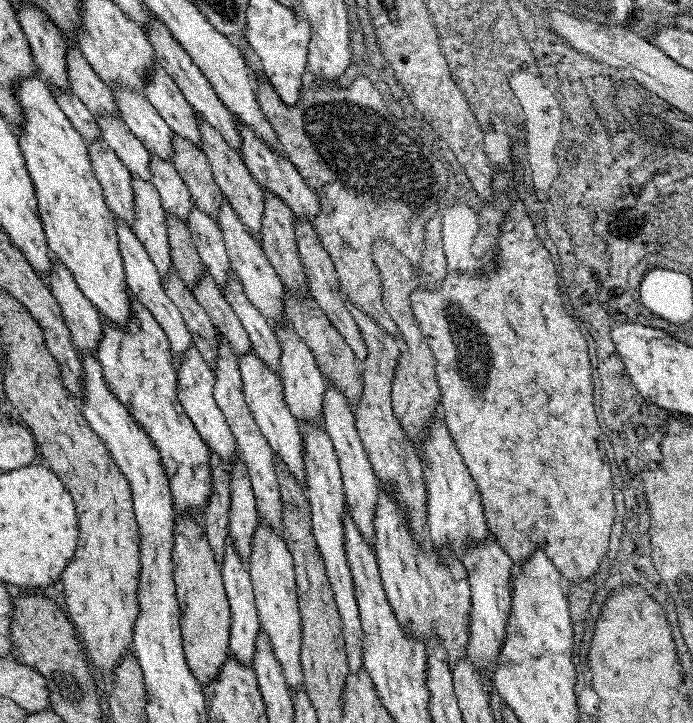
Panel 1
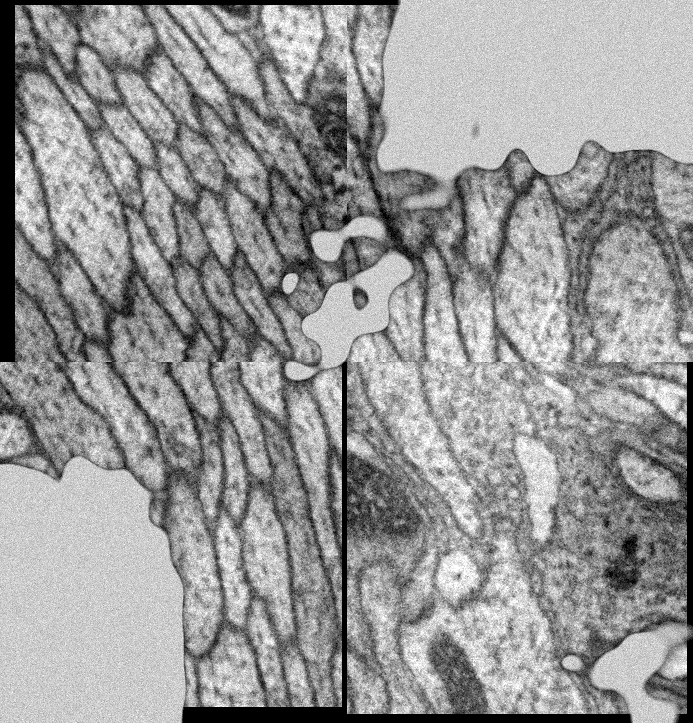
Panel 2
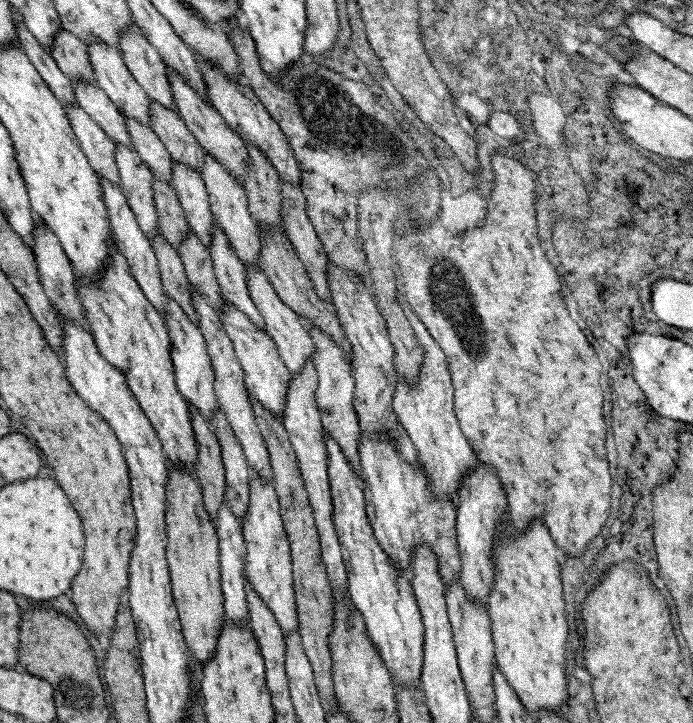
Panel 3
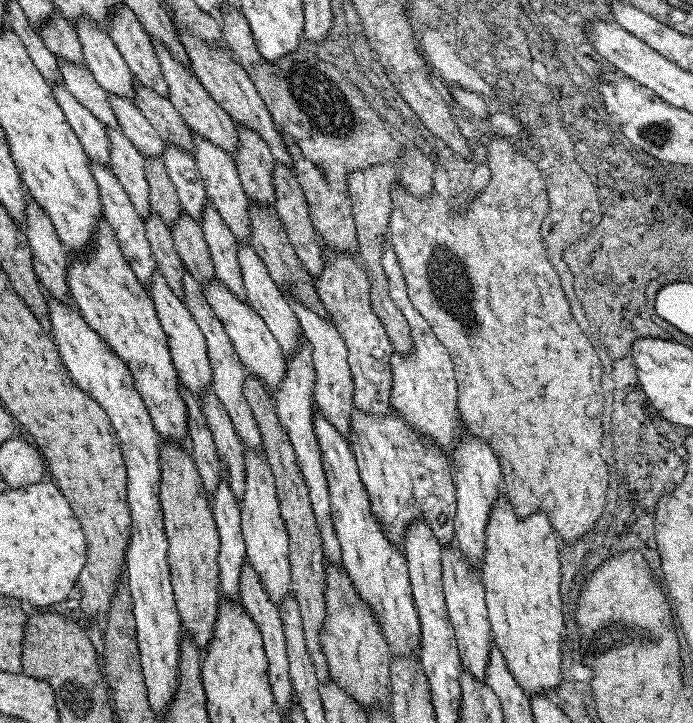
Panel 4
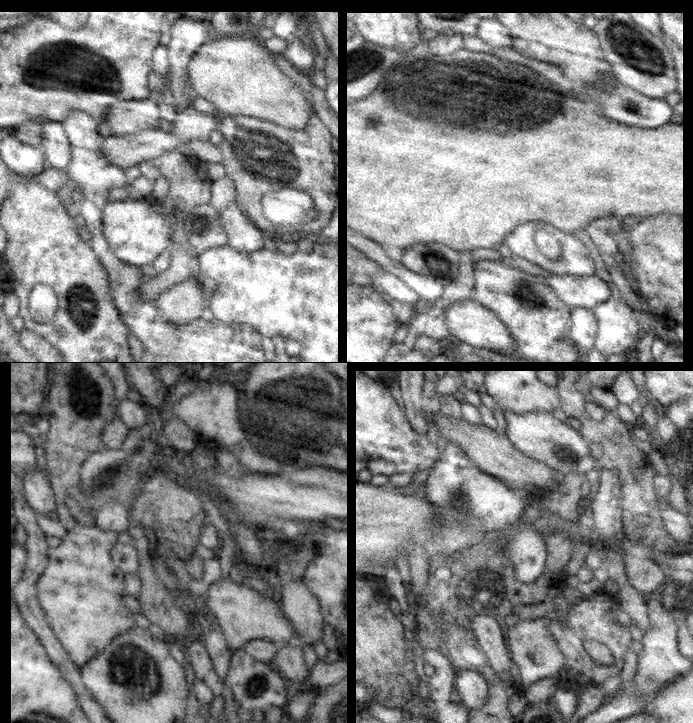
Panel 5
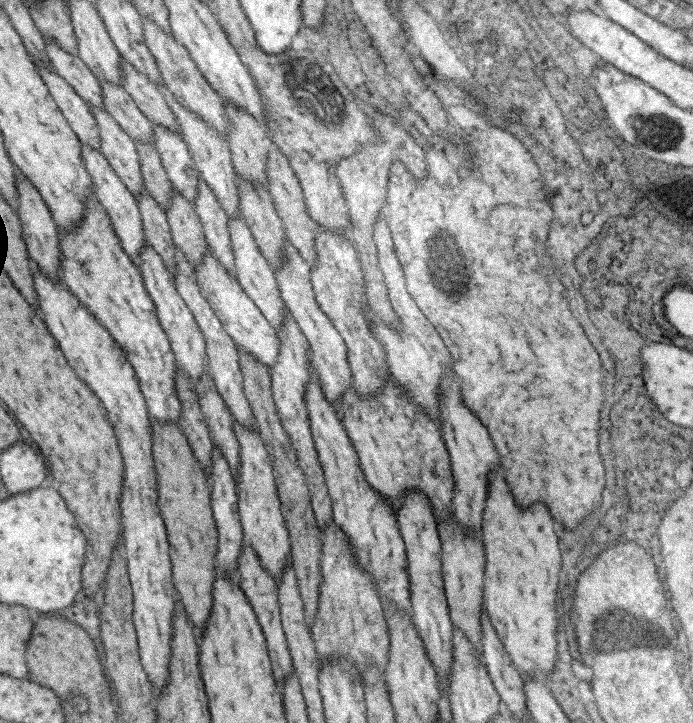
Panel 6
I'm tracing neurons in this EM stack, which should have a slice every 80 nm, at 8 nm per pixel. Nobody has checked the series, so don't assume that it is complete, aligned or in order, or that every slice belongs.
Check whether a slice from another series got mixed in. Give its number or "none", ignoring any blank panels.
5

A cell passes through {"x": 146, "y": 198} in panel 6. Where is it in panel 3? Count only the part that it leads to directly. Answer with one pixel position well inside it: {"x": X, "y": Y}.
{"x": 173, "y": 277}

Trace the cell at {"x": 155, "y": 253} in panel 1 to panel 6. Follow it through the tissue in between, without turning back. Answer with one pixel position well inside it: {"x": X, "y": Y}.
{"x": 121, "y": 153}

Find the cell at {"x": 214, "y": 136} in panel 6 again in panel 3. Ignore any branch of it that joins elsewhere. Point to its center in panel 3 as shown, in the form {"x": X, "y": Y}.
{"x": 226, "y": 198}

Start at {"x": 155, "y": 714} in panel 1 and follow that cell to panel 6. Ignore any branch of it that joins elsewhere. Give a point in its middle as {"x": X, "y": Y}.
{"x": 89, "y": 348}

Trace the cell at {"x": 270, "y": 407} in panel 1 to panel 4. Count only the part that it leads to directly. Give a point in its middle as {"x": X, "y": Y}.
{"x": 259, "y": 351}

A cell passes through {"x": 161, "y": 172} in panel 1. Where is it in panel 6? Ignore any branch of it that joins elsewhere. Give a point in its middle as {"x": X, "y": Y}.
{"x": 116, "y": 101}

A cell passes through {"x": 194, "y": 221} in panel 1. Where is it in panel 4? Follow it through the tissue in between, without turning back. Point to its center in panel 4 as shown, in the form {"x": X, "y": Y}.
{"x": 180, "y": 166}

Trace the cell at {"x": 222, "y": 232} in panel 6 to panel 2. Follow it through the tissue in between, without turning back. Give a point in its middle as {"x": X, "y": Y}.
{"x": 247, "y": 287}

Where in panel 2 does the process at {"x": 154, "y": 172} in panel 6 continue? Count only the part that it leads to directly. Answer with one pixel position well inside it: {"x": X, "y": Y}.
{"x": 194, "y": 248}

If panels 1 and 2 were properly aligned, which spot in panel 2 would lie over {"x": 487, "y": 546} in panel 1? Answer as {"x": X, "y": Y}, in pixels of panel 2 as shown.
{"x": 487, "y": 189}

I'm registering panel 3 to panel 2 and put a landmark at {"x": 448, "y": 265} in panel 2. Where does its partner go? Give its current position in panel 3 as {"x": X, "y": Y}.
{"x": 448, "y": 622}

